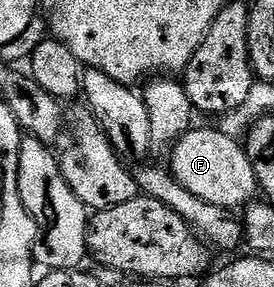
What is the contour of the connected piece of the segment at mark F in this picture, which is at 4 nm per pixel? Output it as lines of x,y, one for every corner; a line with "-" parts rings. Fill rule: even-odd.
198,127
186,132
173,147
170,156
172,176
183,187
190,189
194,197
202,197
202,201
210,201
210,205
240,209
253,202
258,195
258,184
241,140
226,137
226,133
218,129
212,128
211,131
208,127

